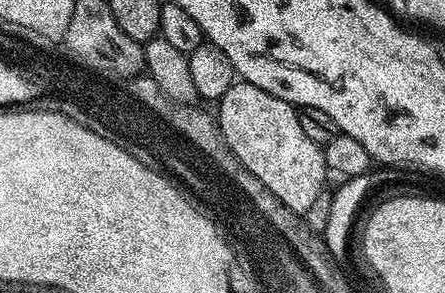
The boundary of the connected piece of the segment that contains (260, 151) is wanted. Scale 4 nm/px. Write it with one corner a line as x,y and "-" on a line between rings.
234,82
227,94
221,96
216,108
216,123
235,158
247,170
257,173
267,190
277,195
283,206
289,207
293,212
306,212
311,202
319,198
319,190
326,187
327,167
322,145
311,142
311,138
307,138
306,132
303,131
303,126
299,126
298,109
283,102
283,98
275,98
275,94
267,94
267,90
259,90
259,86
244,82

